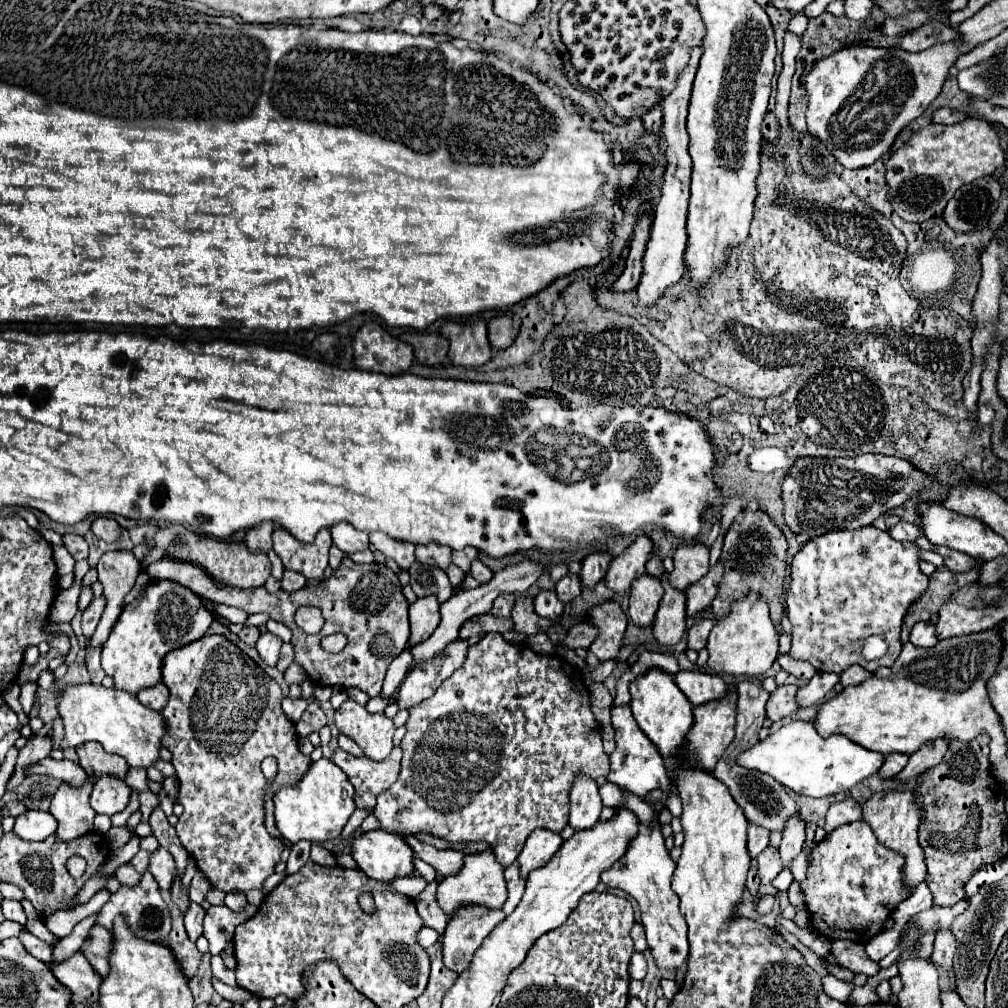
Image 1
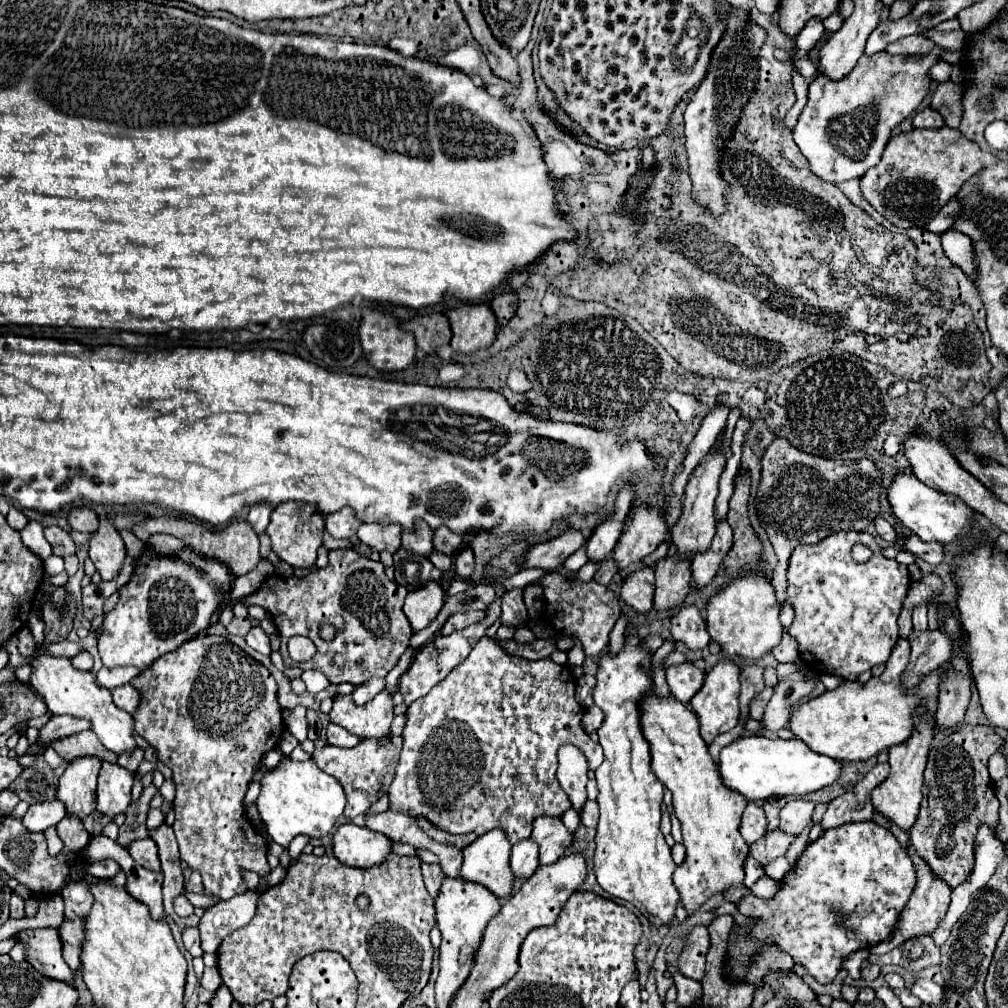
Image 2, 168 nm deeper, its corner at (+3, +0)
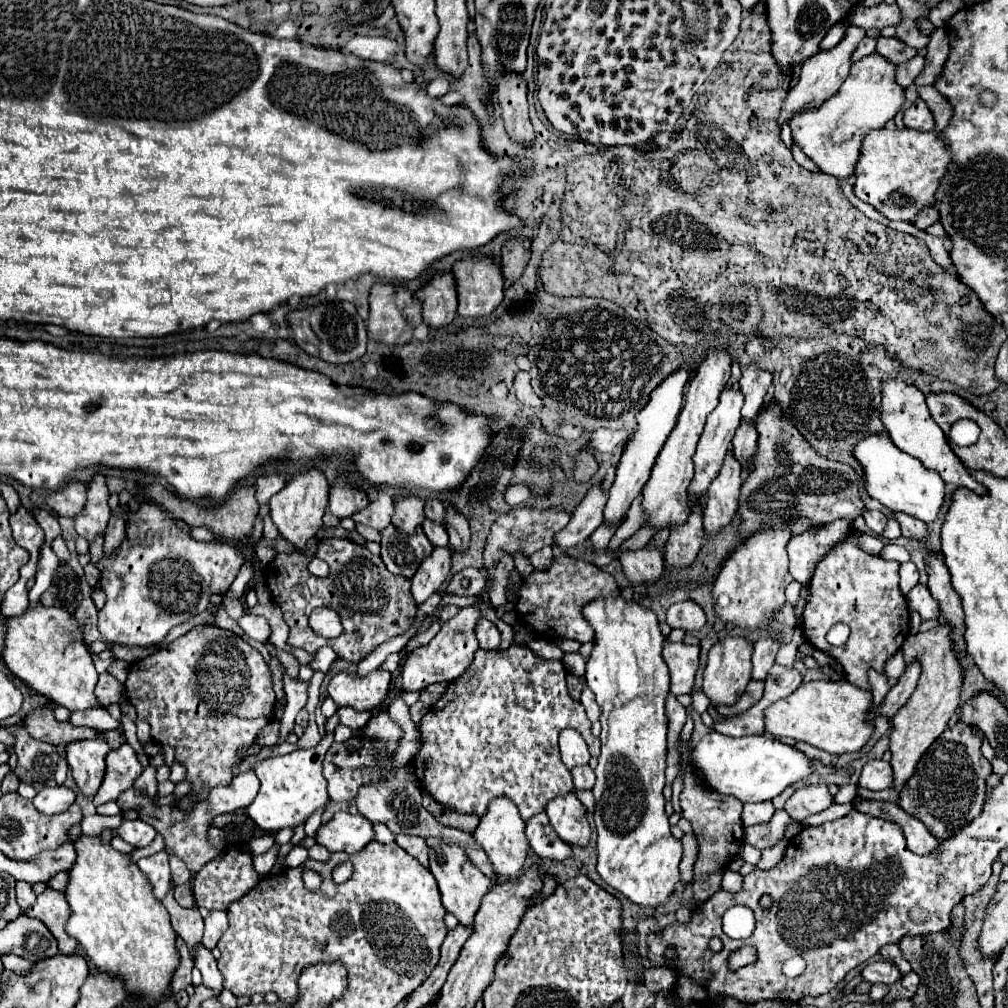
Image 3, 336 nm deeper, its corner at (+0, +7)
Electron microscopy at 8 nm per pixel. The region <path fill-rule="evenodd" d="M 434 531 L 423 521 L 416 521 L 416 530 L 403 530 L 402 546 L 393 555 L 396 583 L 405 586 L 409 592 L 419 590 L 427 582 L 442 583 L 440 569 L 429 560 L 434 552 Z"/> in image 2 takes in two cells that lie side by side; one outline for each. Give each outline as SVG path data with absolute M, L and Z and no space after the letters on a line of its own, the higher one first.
M417 520L415 531L403 530L402 547L411 554L430 557L434 552L433 535L434 531L425 522Z
M401 546L393 555L393 560L396 583L405 586L409 592L419 590L427 582L442 583L443 573L432 564L429 557L411 554Z

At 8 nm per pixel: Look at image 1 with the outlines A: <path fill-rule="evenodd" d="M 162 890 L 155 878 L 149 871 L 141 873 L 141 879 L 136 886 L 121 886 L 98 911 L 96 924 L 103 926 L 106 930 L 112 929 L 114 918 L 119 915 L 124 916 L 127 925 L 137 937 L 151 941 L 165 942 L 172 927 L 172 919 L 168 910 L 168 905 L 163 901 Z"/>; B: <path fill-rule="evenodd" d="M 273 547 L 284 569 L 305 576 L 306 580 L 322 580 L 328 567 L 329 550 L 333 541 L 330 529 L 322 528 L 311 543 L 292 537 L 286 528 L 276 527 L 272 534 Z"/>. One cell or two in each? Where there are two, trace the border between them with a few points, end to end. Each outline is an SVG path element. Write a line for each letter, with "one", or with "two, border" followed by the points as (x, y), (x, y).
A: one
B: one

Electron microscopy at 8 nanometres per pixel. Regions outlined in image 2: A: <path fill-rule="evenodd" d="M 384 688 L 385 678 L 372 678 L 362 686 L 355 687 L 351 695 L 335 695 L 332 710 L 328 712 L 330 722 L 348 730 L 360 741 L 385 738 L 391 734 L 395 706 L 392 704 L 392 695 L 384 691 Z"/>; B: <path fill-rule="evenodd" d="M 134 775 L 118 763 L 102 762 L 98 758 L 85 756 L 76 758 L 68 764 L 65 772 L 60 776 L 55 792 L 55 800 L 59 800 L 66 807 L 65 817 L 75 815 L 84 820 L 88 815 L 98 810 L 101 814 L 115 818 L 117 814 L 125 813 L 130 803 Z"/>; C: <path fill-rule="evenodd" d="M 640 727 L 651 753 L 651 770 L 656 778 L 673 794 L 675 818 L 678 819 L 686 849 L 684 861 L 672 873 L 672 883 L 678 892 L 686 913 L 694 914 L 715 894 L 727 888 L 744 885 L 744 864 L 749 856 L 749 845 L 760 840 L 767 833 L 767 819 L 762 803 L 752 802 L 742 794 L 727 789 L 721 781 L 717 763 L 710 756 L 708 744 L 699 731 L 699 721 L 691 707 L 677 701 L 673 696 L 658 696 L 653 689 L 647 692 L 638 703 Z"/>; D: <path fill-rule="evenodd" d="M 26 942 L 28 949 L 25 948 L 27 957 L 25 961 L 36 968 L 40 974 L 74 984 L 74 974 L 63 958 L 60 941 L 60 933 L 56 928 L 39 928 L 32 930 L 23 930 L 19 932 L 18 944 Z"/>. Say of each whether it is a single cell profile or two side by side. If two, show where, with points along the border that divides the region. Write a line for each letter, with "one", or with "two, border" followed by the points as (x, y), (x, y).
A: two, border (383, 691), (380, 690), (361, 705), (356, 704), (351, 695)
B: two, border (103, 763), (100, 766), (96, 781), (94, 800), (96, 809)
C: two, border (749, 801), (741, 814), (738, 826), (742, 839), (748, 845)
D: one

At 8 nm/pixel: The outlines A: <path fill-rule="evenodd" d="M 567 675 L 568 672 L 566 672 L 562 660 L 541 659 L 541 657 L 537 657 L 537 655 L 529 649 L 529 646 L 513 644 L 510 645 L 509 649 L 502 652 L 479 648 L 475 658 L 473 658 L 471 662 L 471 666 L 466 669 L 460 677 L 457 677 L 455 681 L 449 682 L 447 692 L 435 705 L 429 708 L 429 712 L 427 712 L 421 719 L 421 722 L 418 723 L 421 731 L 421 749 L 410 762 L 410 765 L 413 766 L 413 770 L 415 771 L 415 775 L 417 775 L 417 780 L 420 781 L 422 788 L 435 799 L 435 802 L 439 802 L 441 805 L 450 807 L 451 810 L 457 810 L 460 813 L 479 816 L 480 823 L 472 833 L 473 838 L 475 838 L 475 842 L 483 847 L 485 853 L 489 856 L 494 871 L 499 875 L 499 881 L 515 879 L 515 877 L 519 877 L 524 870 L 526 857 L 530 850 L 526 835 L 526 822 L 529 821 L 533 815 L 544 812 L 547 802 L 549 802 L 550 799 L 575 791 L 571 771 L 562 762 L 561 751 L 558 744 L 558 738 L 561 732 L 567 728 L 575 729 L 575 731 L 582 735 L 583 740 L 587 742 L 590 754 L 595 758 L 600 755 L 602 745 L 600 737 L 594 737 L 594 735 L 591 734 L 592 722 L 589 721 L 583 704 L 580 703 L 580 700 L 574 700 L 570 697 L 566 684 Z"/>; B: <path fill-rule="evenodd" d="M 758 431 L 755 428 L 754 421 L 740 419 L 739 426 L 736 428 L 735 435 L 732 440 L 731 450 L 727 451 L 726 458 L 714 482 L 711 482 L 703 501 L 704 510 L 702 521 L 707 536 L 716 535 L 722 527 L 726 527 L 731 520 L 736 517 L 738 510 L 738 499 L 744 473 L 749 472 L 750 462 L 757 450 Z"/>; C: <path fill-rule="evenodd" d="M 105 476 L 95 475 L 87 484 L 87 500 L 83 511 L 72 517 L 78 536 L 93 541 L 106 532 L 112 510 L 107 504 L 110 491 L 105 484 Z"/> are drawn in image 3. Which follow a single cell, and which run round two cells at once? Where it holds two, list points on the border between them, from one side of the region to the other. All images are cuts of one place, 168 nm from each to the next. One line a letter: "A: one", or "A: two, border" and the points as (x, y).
A: two, border (479, 817), (485, 812), (486, 806), (494, 798), (504, 795), (512, 800), (525, 822)
B: two, border (731, 448), (734, 458), (742, 466), (744, 472)
C: one

